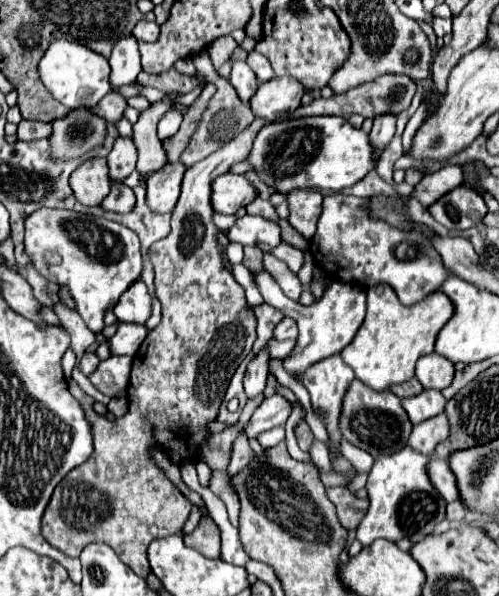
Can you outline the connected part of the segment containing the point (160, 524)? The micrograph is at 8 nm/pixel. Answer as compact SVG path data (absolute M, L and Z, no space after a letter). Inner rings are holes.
M255 119L245 131L235 135L229 143L225 143L219 151L211 153L203 161L195 163L187 169L181 197L171 217L171 233L169 237L155 243L149 251L151 263L155 267L155 295L163 307L161 323L145 337L139 347L129 381L129 411L125 417L109 423L101 415L93 411L93 399L81 391L81 387L69 379L69 393L83 405L85 417L91 423L93 433L93 455L75 467L75 471L67 473L67 479L55 487L53 497L43 515L43 537L55 547L61 549L69 557L77 557L85 545L89 543L107 543L119 555L119 559L129 565L139 577L147 577L149 561L145 561L145 551L153 539L163 539L181 531L183 523L191 513L191 501L179 493L179 489L165 477L165 473L151 461L147 455L149 447L161 447L167 455L175 457L177 463L185 463L197 457L199 445L207 439L207 423L215 421L217 411L221 407L227 383L235 373L235 367L251 353L251 347L257 339L255 335L255 317L249 307L243 287L233 279L229 269L225 267L221 245L215 235L219 229L213 225L213 207L211 207L211 185L213 181L227 173L235 163L247 159L255 133L269 125L269 119Z

